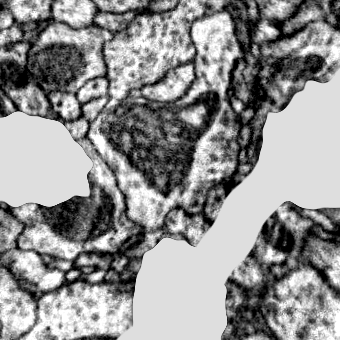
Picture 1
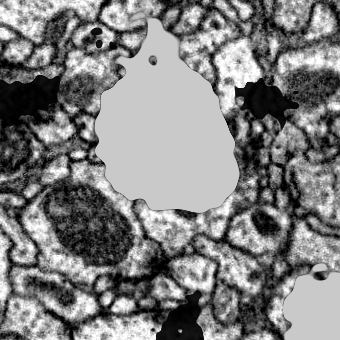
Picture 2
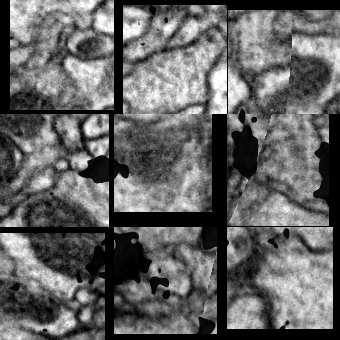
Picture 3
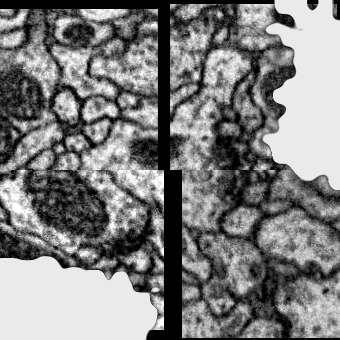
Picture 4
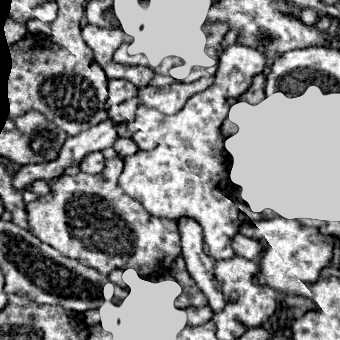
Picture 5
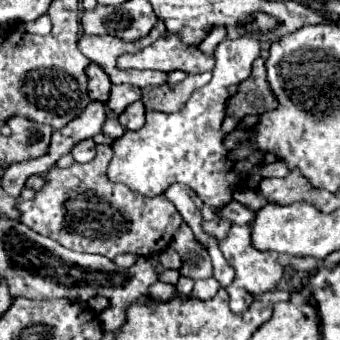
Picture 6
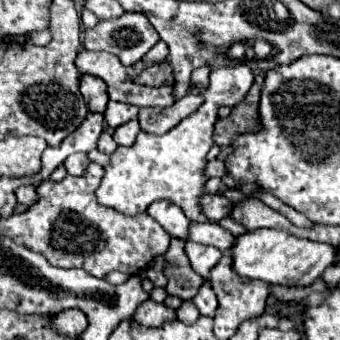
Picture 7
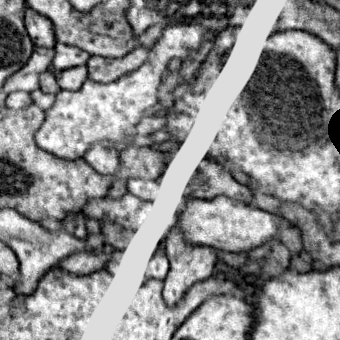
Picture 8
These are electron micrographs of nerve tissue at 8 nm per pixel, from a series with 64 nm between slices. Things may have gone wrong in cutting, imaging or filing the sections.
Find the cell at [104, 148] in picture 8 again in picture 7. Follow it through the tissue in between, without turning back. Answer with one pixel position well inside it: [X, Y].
[171, 217]

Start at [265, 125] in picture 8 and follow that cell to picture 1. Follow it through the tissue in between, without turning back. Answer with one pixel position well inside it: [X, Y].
[318, 60]

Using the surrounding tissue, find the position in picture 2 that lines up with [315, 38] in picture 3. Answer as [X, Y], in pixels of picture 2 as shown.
[324, 53]

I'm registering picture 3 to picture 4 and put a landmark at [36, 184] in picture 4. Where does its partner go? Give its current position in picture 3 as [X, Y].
[35, 222]

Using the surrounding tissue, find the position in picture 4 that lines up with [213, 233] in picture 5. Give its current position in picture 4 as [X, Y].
[195, 210]

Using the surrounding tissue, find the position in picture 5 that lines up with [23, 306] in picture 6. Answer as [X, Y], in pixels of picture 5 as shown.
[11, 307]

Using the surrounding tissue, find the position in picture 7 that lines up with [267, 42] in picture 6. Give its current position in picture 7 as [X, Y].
[266, 69]

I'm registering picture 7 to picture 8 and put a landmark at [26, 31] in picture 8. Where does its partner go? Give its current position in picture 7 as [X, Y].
[78, 92]

